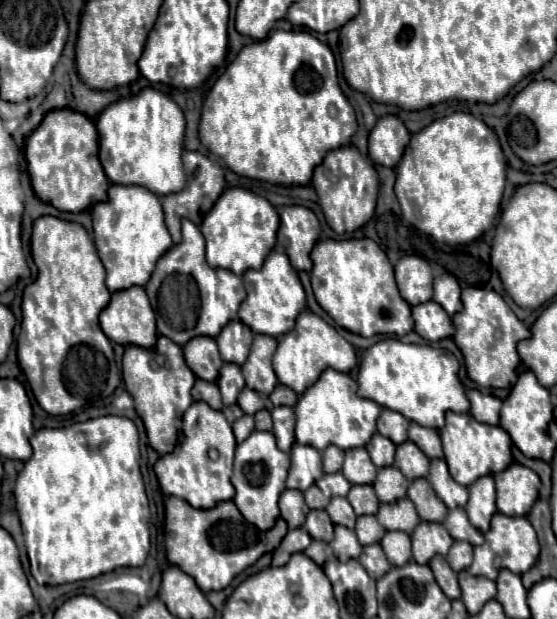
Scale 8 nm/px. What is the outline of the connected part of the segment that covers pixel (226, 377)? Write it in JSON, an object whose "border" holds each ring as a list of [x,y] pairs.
{"border":[[[225,363],[225,365],[221,367],[217,385],[219,385],[219,389],[221,389],[221,397],[223,397],[223,403],[225,403],[225,405],[237,403],[237,395],[239,395],[241,389],[245,387],[241,367],[239,367],[239,365],[233,365],[233,363]]]}

